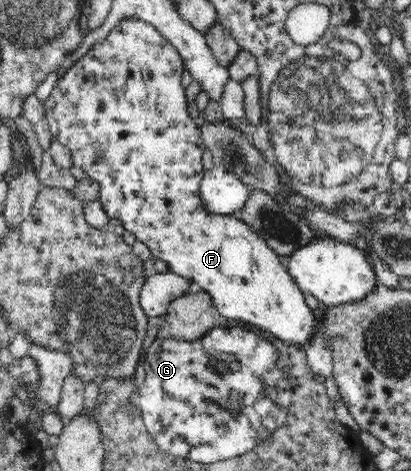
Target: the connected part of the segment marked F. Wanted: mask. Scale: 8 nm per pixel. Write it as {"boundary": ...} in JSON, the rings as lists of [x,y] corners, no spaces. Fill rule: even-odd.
{"boundary":[[[139,19],[125,20],[123,23],[116,25],[116,28],[112,29],[104,41],[92,45],[78,61],[71,65],[66,73],[57,79],[49,97],[43,103],[53,139],[70,149],[73,166],[83,169],[88,178],[99,184],[99,201],[108,216],[122,220],[122,229],[131,231],[136,236],[136,241],[146,244],[155,259],[158,258],[166,262],[169,271],[188,278],[192,281],[195,289],[208,292],[212,298],[212,303],[223,317],[252,324],[288,345],[305,349],[308,341],[317,333],[316,325],[319,322],[319,316],[316,316],[316,311],[304,302],[303,291],[300,290],[296,280],[288,273],[286,267],[280,263],[280,257],[272,249],[269,249],[266,241],[244,221],[237,219],[235,216],[214,216],[214,214],[208,213],[208,210],[204,210],[204,205],[201,205],[200,183],[205,173],[202,166],[202,153],[204,153],[205,145],[201,136],[201,129],[196,126],[194,118],[188,112],[188,102],[186,101],[186,94],[184,94],[185,88],[182,86],[184,70],[185,67],[177,49],[152,25],[143,23]]]}

